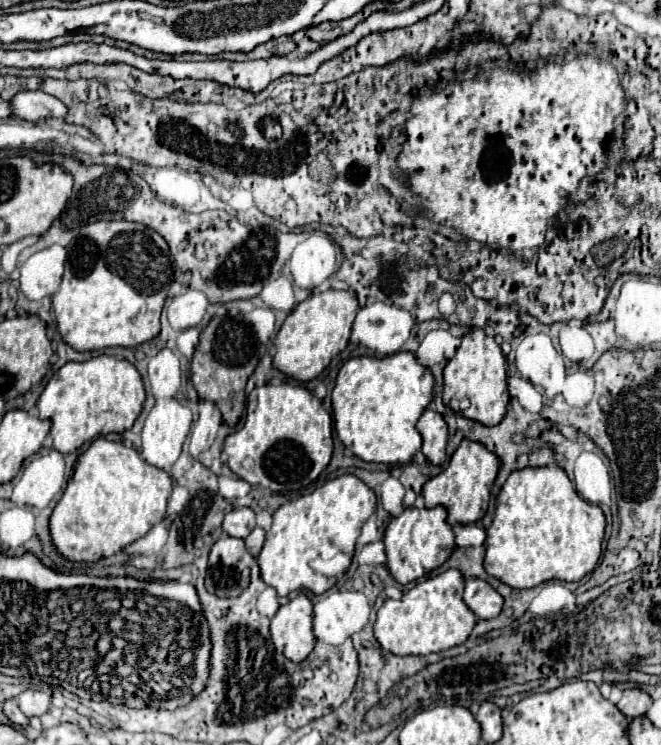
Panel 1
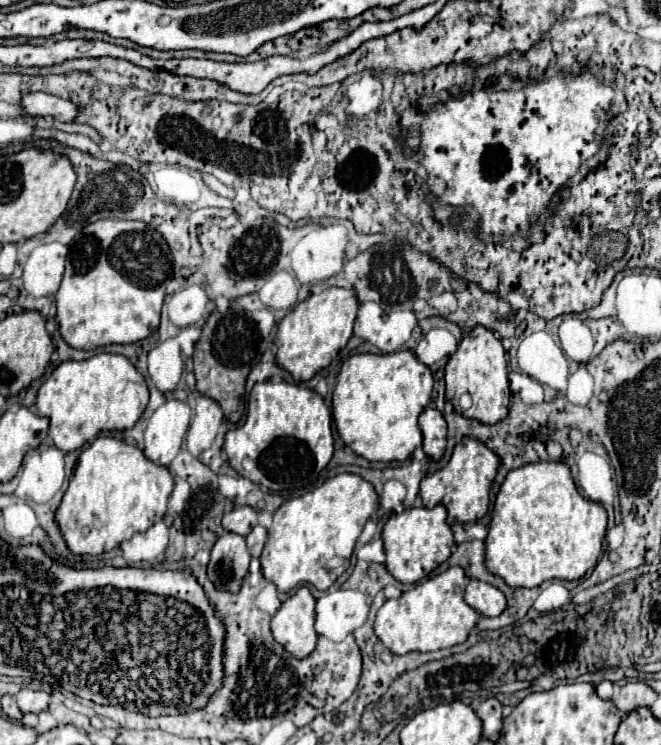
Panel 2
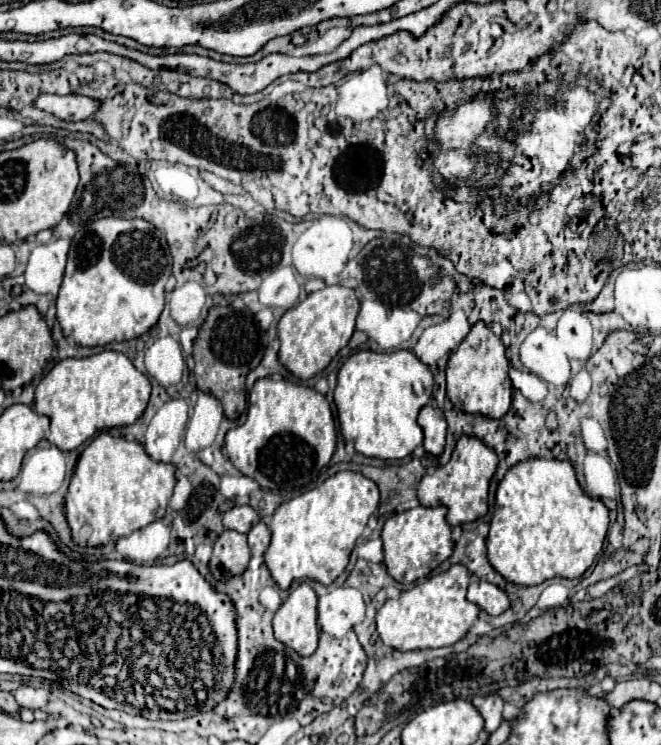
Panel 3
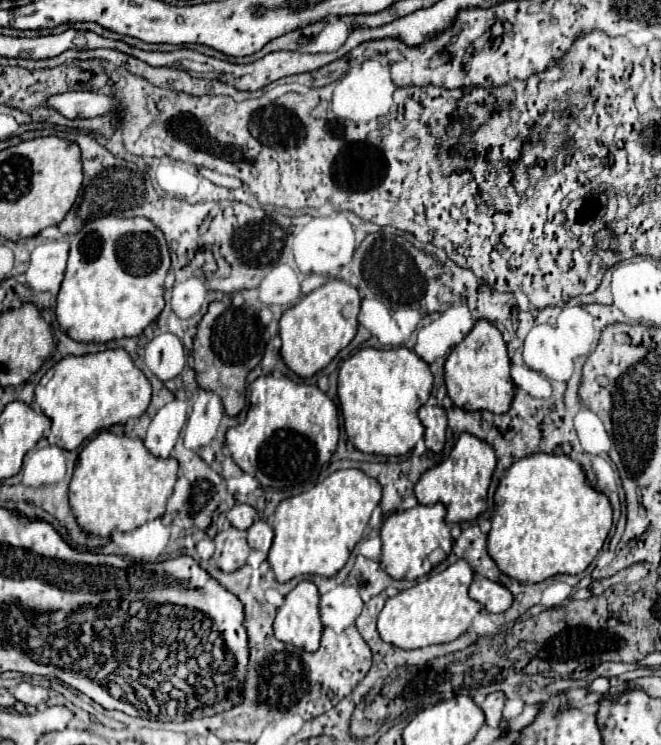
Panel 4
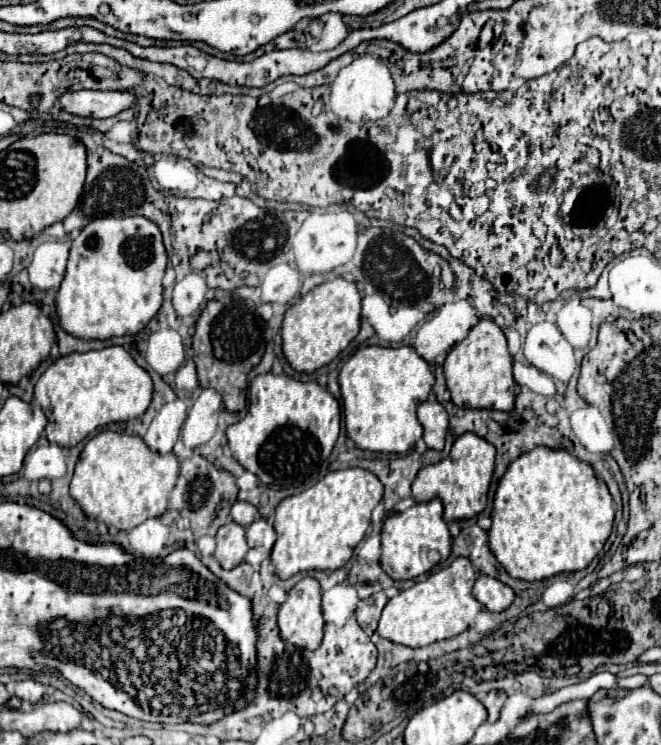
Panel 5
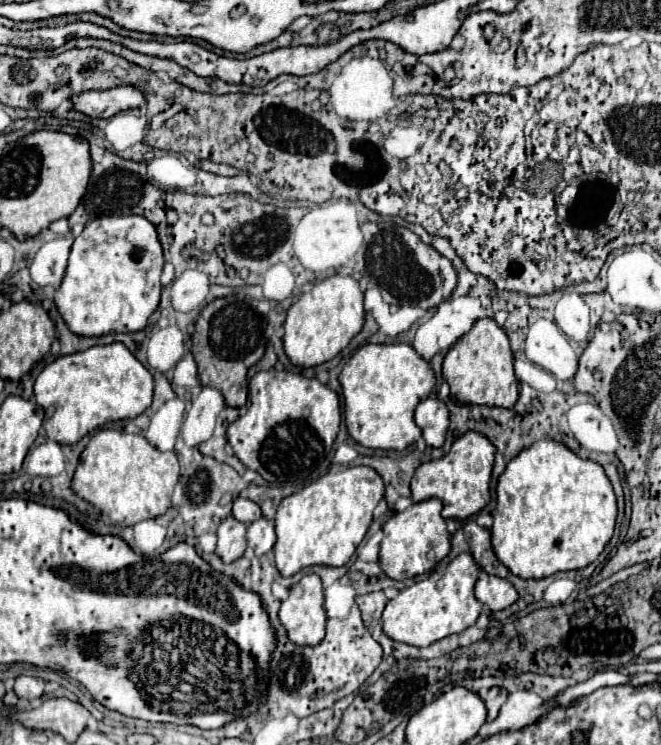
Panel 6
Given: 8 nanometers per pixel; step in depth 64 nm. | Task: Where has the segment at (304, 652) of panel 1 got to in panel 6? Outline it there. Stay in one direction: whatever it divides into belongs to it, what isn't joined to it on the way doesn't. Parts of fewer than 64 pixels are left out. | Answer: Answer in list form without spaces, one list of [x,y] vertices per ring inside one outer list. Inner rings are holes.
[[[316,574],[304,576],[290,588],[290,596],[282,602],[278,618],[288,638],[298,646],[316,646],[324,638],[324,588]]]

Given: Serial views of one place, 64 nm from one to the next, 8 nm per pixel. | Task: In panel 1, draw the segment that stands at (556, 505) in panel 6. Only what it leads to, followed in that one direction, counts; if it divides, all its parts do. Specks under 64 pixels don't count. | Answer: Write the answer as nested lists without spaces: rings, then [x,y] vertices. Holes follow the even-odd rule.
[[[522,468],[508,476],[498,494],[492,524],[486,530],[484,568],[518,590],[548,580],[582,580],[598,564],[604,528],[606,518],[600,506],[582,500],[562,468]]]

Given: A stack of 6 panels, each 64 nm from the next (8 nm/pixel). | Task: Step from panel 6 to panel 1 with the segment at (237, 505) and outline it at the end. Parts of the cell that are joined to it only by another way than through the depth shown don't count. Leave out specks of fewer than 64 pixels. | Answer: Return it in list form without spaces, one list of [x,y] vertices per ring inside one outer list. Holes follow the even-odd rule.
[[[234,508],[224,516],[222,530],[228,536],[246,538],[256,528],[256,514],[252,508]]]

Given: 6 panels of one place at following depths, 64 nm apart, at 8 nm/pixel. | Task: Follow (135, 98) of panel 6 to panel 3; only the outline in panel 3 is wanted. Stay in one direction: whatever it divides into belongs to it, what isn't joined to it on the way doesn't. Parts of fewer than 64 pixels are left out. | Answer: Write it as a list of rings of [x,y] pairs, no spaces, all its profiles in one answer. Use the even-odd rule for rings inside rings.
[[[40,94],[34,102],[38,110],[54,114],[56,118],[70,122],[70,120],[88,120],[96,110],[98,102],[86,96],[56,96],[56,94]]]

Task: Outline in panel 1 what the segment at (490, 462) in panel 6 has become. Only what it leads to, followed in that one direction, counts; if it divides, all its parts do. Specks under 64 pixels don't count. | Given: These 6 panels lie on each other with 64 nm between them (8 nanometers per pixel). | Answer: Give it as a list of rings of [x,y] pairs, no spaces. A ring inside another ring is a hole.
[[[462,440],[454,456],[450,458],[448,468],[424,484],[422,496],[426,500],[426,508],[444,506],[448,512],[448,524],[452,526],[480,520],[488,510],[490,490],[496,480],[498,466],[500,462],[496,460],[496,456],[492,456],[492,452],[488,452],[480,442]]]

